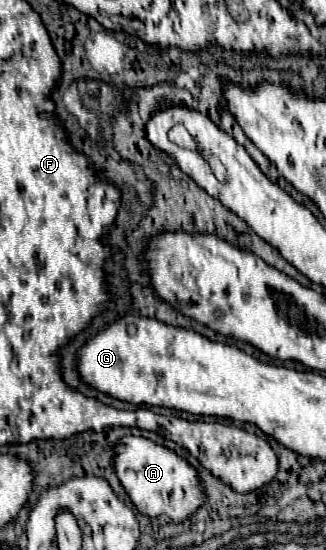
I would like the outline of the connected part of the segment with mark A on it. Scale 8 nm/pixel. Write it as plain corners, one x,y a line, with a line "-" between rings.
129,436
115,446
115,472
129,492
129,498
139,508
141,514
147,514
151,518
165,516
173,522
185,520
189,514
193,514
201,502
203,492
197,482
195,470
179,458
175,452
143,438
143,436

